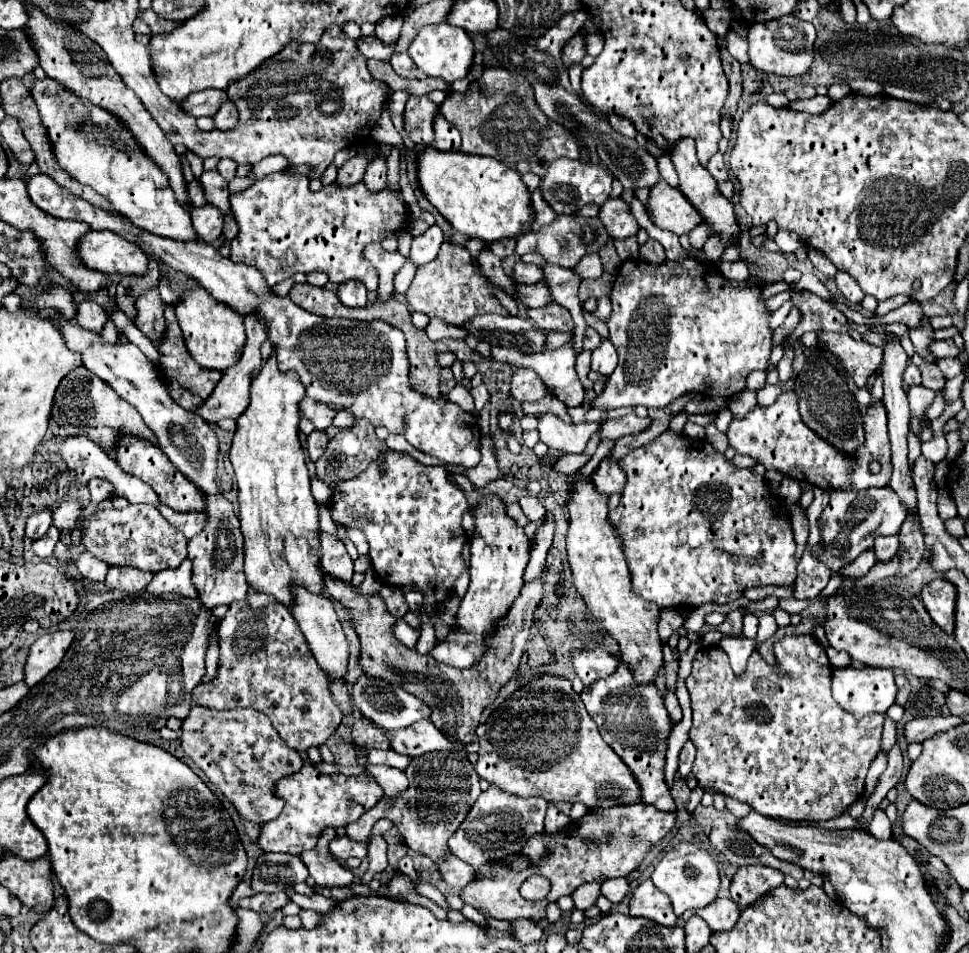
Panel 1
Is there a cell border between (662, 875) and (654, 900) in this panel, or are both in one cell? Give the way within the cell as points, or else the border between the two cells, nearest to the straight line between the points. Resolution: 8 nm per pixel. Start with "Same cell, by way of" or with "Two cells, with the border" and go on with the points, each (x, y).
Two cells, with the border (649, 876), (653, 884), (670, 898), (670, 905), (672, 905), (673, 912), (678, 917)

